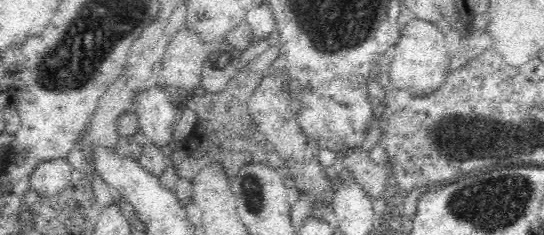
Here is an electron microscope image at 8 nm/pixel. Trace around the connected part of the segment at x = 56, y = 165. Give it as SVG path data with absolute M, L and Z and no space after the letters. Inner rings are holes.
M66 158L40 164L32 173L30 181L35 197L52 197L64 191L71 181L73 169Z

